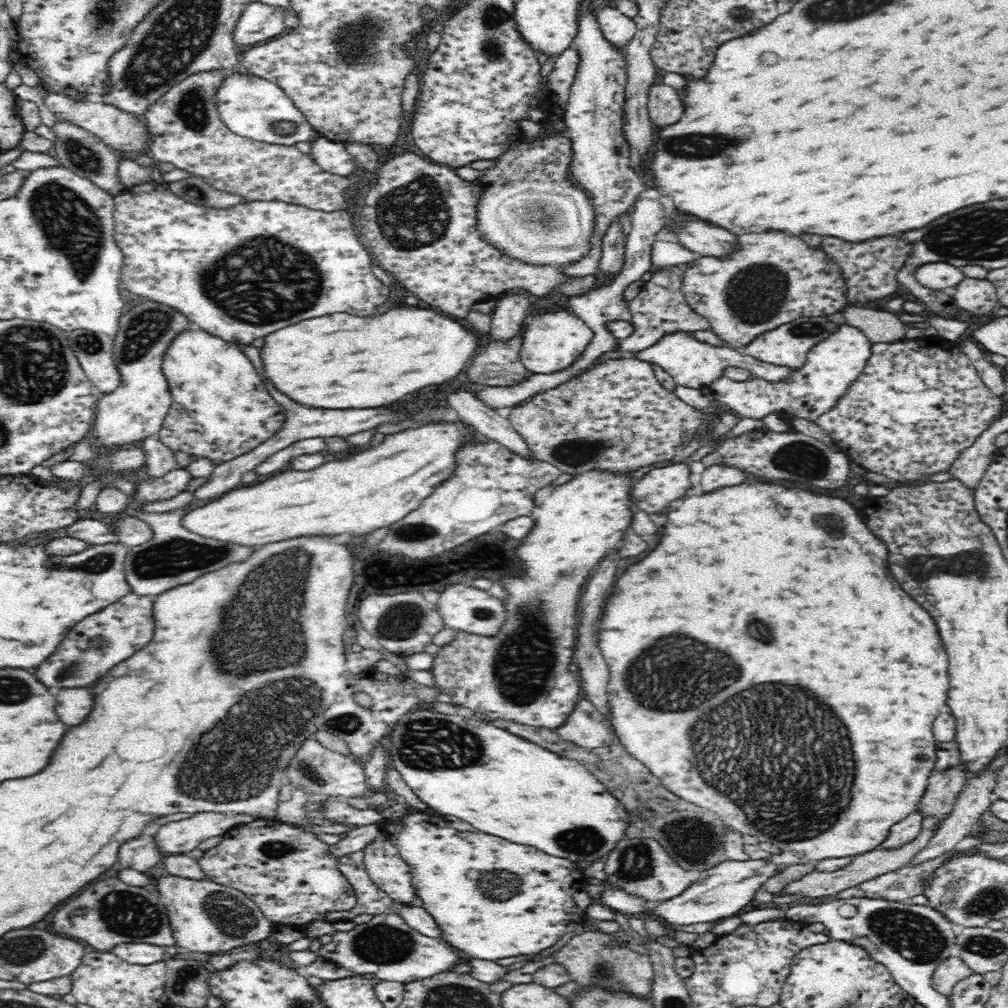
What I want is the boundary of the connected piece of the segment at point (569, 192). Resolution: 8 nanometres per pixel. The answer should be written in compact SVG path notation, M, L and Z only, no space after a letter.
M548 134L548 138L535 142L525 142L525 138L514 141L512 149L507 149L506 154L496 158L496 165L492 168L482 170L482 176L478 177L478 181L486 183L486 192L482 194L480 206L478 208L478 221L481 227L481 232L486 237L486 241L494 243L502 251L509 254L513 258L521 259L523 262L533 263L535 266L566 266L567 263L576 262L582 258L583 254L589 249L588 242L590 235L594 232L594 209L588 201L586 194L582 188L573 185L573 182L568 179L569 164L571 163L571 144L570 141L564 138L564 134Z

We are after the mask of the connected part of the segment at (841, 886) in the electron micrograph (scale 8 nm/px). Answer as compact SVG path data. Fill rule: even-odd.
M938 823L934 829L923 829L912 842L908 842L908 844L906 844L906 846L902 846L901 849L886 850L885 848L876 848L872 851L866 851L865 853L854 856L848 866L841 868L840 870L836 870L836 872L822 872L818 870L809 872L806 876L800 878L800 880L790 882L790 884L782 890L782 894L807 896L812 899L832 896L833 894L838 894L838 892L848 890L853 886L872 880L872 878L876 878L877 876L886 874L887 872L892 872L905 867L911 862L912 858L914 858L914 856L916 856L916 854L918 854L918 852L920 852L929 843L929 840L932 838L932 835L938 828L939 824L940 823Z

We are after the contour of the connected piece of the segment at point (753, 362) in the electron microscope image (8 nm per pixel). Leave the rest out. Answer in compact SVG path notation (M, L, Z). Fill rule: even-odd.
M680 333L662 338L656 346L651 346L644 352L638 352L632 357L638 357L651 365L657 365L659 369L668 373L680 386L694 388L694 390L703 390L716 382L718 378L725 376L725 370L728 368L744 368L752 372L754 378L764 379L770 382L778 382L786 378L792 370L783 369L781 366L768 365L767 362L760 362L751 356L740 354L737 349L730 347L719 347L698 342L692 339L690 334Z

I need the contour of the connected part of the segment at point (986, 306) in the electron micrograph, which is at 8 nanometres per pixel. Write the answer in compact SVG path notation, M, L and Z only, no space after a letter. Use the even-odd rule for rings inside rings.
M965 277L955 288L954 300L962 309L974 314L973 319L980 314L987 317L998 304L996 287L987 278L982 280Z

